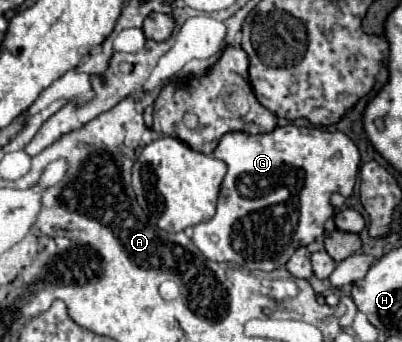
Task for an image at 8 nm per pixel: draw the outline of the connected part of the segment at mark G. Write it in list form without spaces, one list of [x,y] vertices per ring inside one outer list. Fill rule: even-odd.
[[[287,124],[287,126],[277,126],[273,132],[269,134],[245,134],[245,132],[229,132],[221,138],[219,146],[215,148],[213,156],[217,160],[223,160],[227,164],[227,174],[225,174],[225,180],[221,184],[221,192],[219,192],[219,202],[217,202],[217,212],[211,220],[207,222],[201,222],[197,224],[193,230],[193,244],[203,252],[203,256],[209,256],[209,260],[213,262],[233,262],[233,264],[239,264],[243,268],[249,268],[249,270],[275,270],[279,266],[285,266],[287,260],[293,256],[293,252],[299,248],[299,246],[307,246],[311,244],[315,238],[319,238],[323,234],[323,224],[333,216],[333,206],[329,204],[329,196],[333,192],[339,192],[341,196],[351,196],[353,192],[353,186],[357,182],[357,172],[359,172],[359,162],[361,162],[361,156],[359,156],[359,150],[357,146],[353,144],[353,140],[349,136],[345,136],[343,132],[329,132],[329,130],[319,130],[319,128],[299,128],[299,126],[293,126],[293,124]]]

